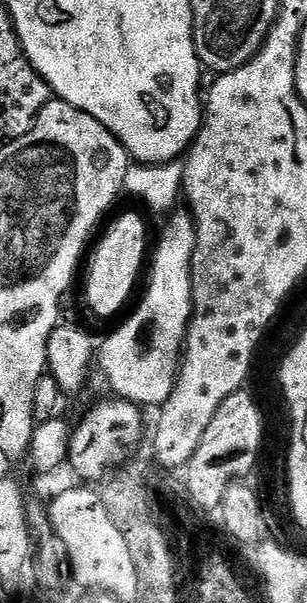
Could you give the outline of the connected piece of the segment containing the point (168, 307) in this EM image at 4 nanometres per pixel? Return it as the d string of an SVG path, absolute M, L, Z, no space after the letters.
M178 213L169 215L170 223L163 228L158 247L155 250L153 247L154 271L142 303L129 311L130 319L107 336L106 343L96 354L96 366L102 369L102 378L110 385L109 393L142 408L161 408L168 396L172 396L190 318L194 315L194 277L190 261L194 259L196 232L189 213Z

